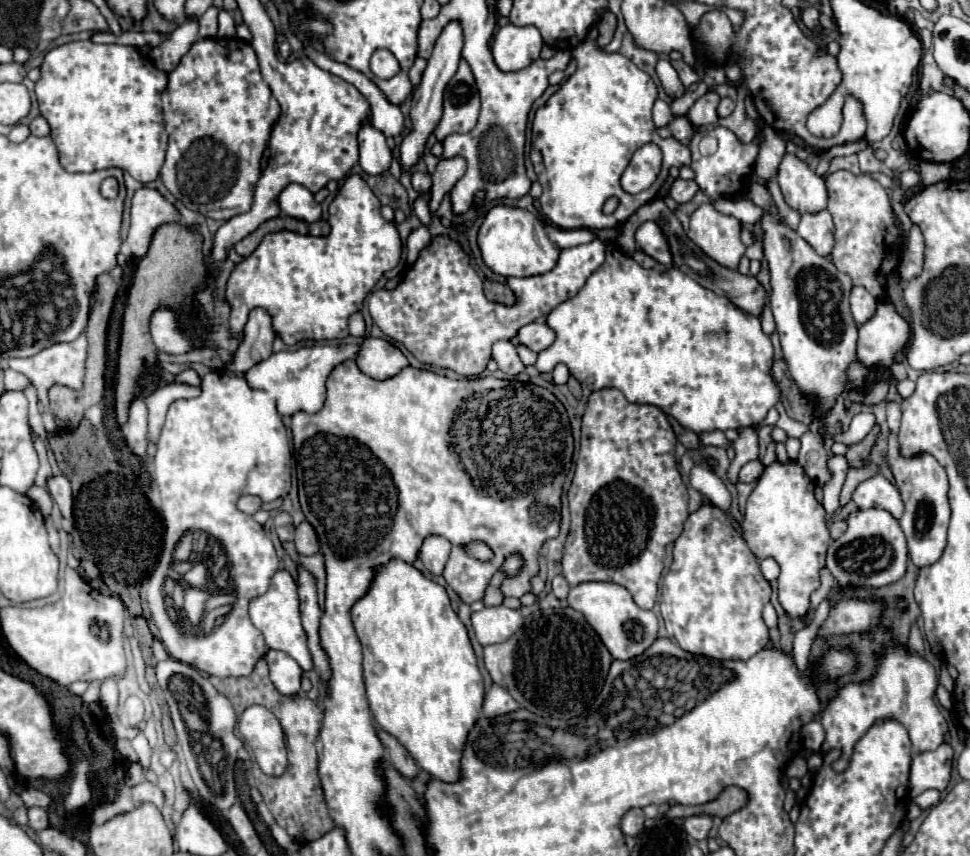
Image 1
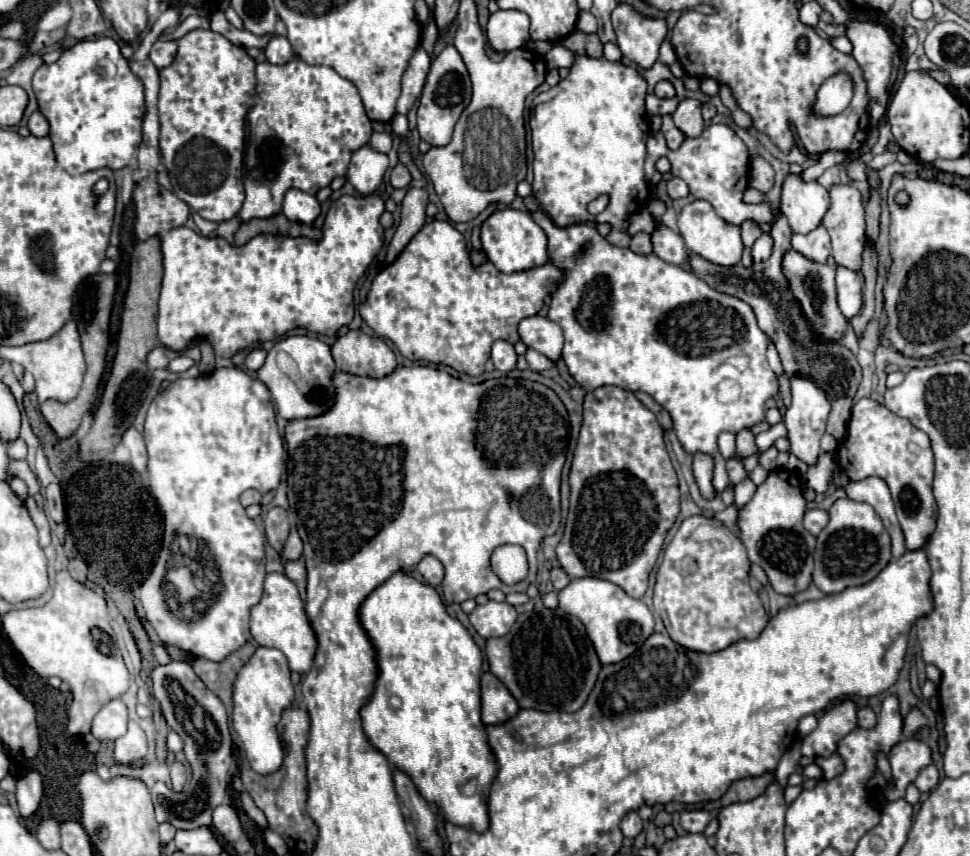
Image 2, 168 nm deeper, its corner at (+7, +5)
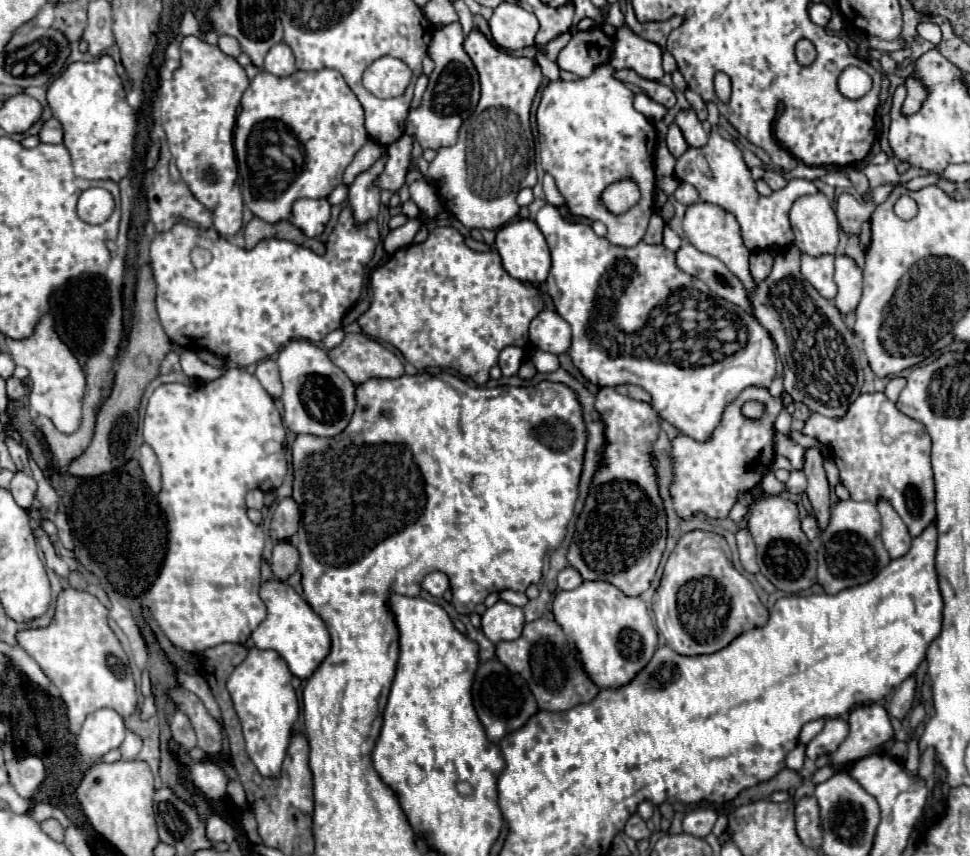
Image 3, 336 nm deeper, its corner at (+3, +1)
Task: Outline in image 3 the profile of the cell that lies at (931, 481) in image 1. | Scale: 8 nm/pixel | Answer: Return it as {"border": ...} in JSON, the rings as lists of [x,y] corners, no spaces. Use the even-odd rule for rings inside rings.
{"border":[[[883,392],[861,394],[843,418],[811,414],[805,422],[803,434],[815,436],[831,448],[841,484],[849,490],[853,500],[867,500],[873,504],[881,498],[887,500],[913,538],[935,520],[931,438],[921,422],[899,412]]]}

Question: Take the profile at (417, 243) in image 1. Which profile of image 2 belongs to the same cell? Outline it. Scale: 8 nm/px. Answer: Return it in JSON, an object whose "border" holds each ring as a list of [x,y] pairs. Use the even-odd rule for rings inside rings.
{"border":[[[409,188],[407,196],[403,200],[401,206],[401,222],[397,226],[397,232],[389,244],[389,252],[387,252],[385,262],[393,263],[397,256],[401,254],[401,250],[409,244],[409,240],[421,230],[421,226],[425,224],[425,206],[429,202],[429,194],[427,190],[419,190],[419,188]]]}

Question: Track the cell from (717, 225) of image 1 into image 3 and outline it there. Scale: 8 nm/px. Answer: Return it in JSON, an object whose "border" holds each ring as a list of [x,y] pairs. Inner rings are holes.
{"border":[[[697,202],[697,204],[689,206],[687,212],[685,212],[683,232],[685,232],[687,240],[699,252],[705,252],[709,256],[719,258],[743,282],[743,286],[749,292],[755,290],[755,282],[749,274],[749,256],[751,256],[751,252],[745,248],[743,238],[741,238],[741,230],[739,230],[739,222],[735,222],[735,216],[729,210],[723,210],[721,206],[711,206],[709,202]]]}

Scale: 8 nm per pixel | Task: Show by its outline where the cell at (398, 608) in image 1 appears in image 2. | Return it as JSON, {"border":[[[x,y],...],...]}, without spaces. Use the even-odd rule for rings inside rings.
{"border":[[[401,570],[365,598],[359,608],[359,622],[367,632],[377,658],[377,678],[373,692],[361,708],[363,730],[367,738],[379,752],[385,754],[391,766],[411,776],[425,800],[439,806],[445,820],[485,832],[489,826],[487,794],[497,774],[497,764],[489,750],[485,726],[479,716],[479,678],[483,664],[481,650],[465,626],[447,614],[435,588]],[[471,780],[477,782],[477,792],[475,796],[463,796],[461,786]]]}

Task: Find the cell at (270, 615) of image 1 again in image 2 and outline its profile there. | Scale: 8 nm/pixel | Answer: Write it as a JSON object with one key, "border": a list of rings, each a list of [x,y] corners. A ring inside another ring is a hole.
{"border":[[[279,572],[267,574],[263,598],[259,604],[251,608],[251,636],[259,646],[281,650],[287,656],[291,670],[299,674],[307,674],[307,670],[311,668],[313,654],[317,650],[315,632],[307,620],[305,604],[299,596],[295,582],[291,582],[285,574]]]}

